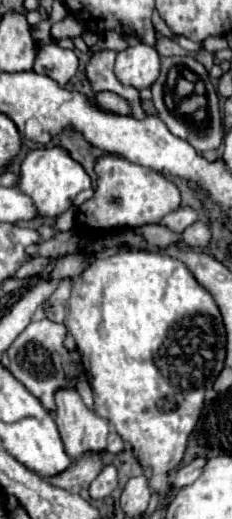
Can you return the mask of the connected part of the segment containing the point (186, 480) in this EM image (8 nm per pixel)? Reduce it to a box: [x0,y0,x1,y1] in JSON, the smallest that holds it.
[173,458,207,488]

